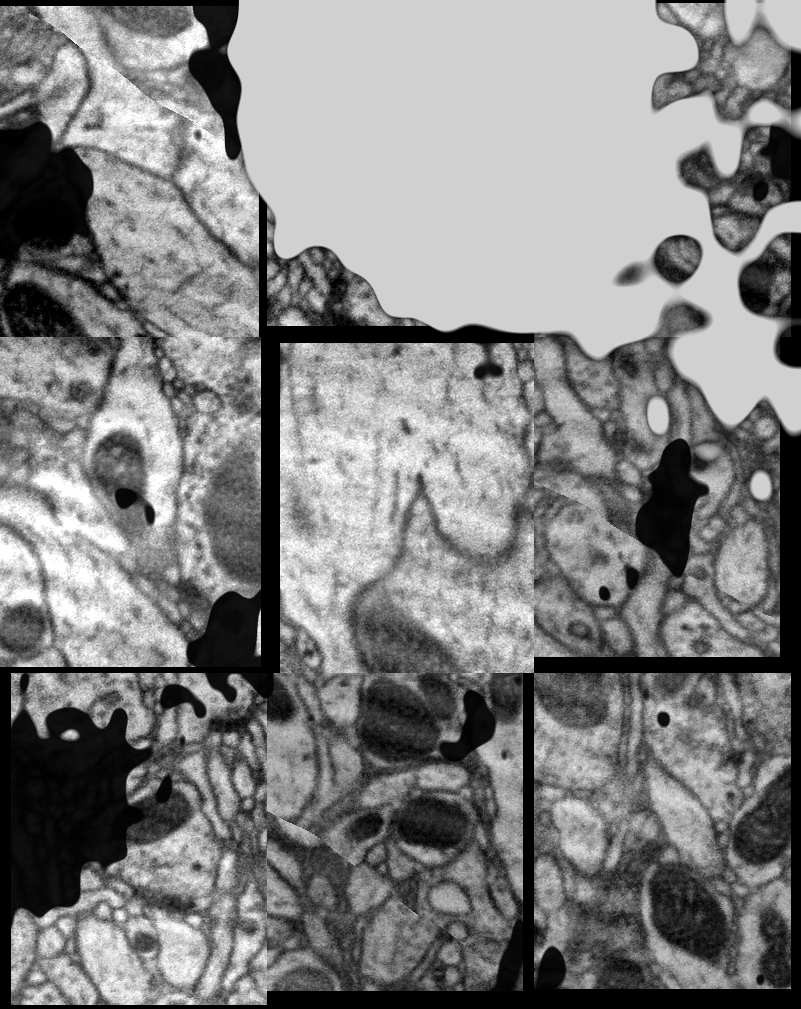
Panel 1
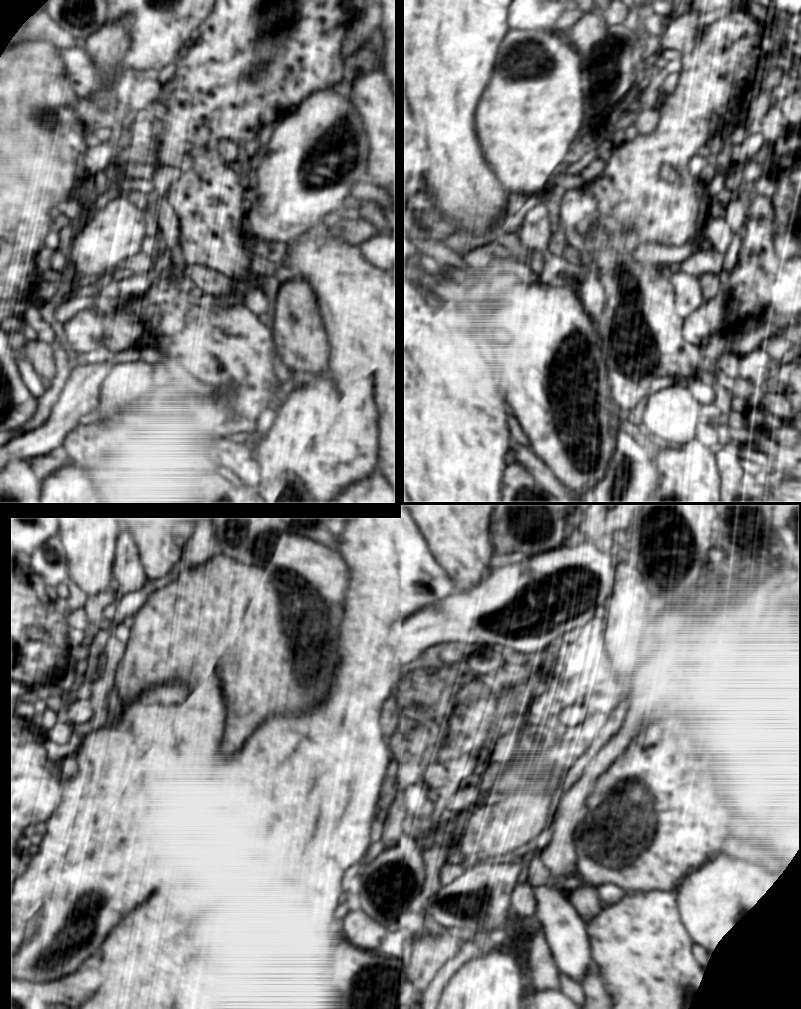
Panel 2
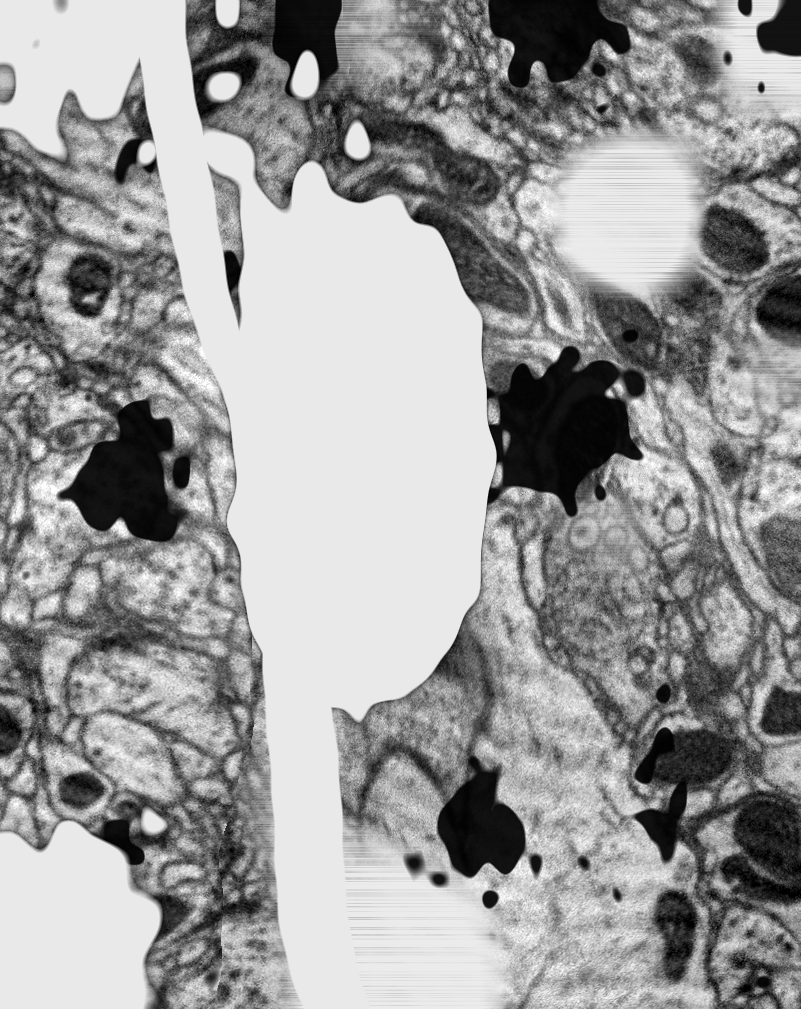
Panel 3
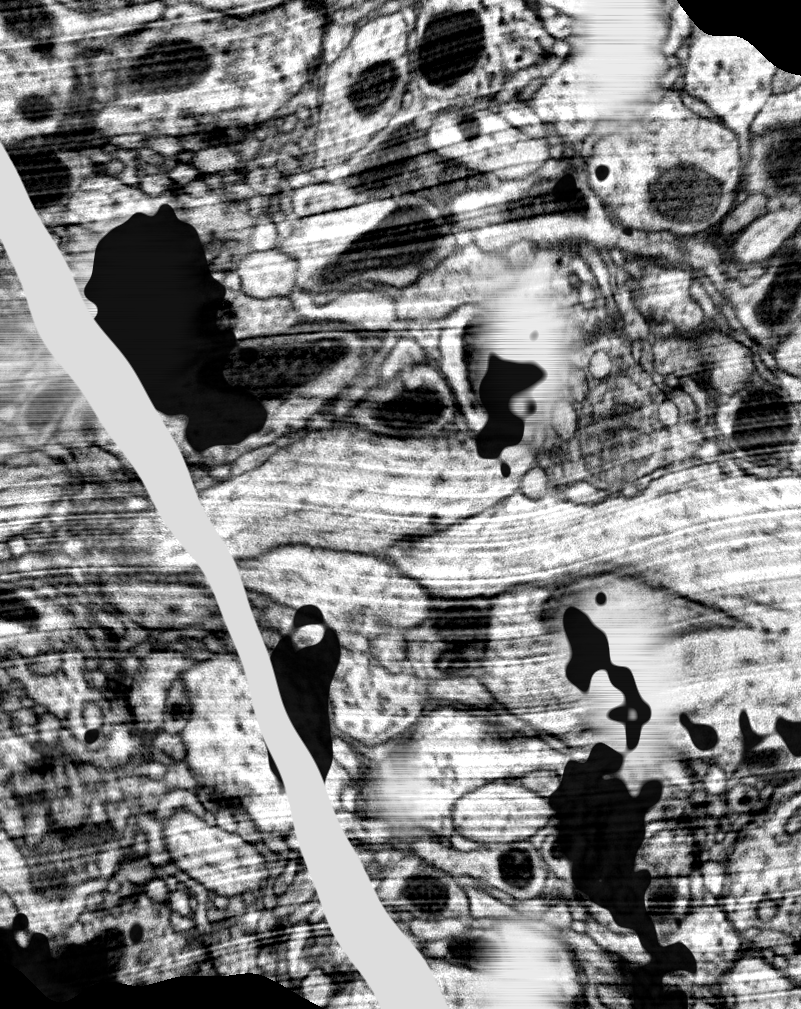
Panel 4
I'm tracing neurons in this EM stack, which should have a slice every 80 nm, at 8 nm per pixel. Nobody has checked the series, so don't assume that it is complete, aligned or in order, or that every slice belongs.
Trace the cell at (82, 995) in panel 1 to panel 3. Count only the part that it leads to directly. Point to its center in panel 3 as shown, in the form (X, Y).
(193, 764)

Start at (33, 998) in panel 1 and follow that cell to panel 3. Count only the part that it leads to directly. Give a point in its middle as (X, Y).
(170, 688)

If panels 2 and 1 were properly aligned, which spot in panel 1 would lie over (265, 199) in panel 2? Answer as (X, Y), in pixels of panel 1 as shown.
(152, 386)

